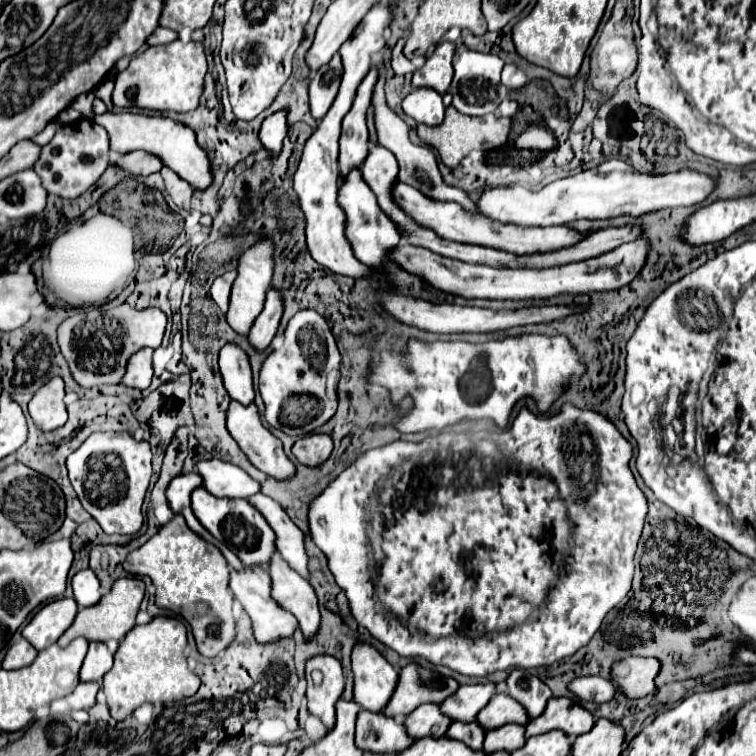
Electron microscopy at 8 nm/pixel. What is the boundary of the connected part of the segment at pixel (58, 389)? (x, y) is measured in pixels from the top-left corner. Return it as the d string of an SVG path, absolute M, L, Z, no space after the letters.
M61 377L49 379L29 401L29 415L43 431L53 431L65 425L67 409L63 403L65 383Z

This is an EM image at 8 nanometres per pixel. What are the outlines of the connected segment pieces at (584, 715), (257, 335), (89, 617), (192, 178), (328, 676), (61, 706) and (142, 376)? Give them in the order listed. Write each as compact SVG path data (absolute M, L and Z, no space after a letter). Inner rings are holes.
M551 697L545 711L537 717L531 719L525 725L525 737L533 737L533 735L541 735L545 731L553 731L553 729L561 729L567 733L569 739L575 739L583 733L587 733L593 727L595 719L589 711L585 711L579 703L567 699L567 697Z
M269 289L267 299L265 299L265 309L257 317L257 321L253 323L253 329L249 333L249 343L255 351L263 351L271 345L271 341L277 333L281 315L283 315L281 297L277 297L277 293L273 293L273 289Z
M121 577L113 583L111 591L99 599L97 605L85 607L77 613L73 625L59 637L59 647L67 647L75 637L85 637L87 641L103 641L107 643L109 639L123 639L133 627L135 627L135 615L139 611L139 605L145 595L145 583L141 579L131 579L131 577Z
M103 113L95 115L93 119L97 125L105 127L109 133L111 149L117 153L131 153L135 149L145 149L149 153L155 153L163 157L163 163L173 169L183 181L187 181L195 191L205 191L213 183L211 175L211 163L207 153L197 145L193 129L189 129L183 123L177 123L169 117L149 117L143 113Z
M315 655L306 662L305 678L309 683L306 690L307 709L331 731L335 725L335 703L341 697L345 685L341 663L331 655ZM315 669L323 673L321 685L315 685L311 679Z
M79 683L77 689L73 693L69 693L69 697L57 699L51 705L53 713L71 713L77 709L91 709L95 705L95 695L99 691L99 683Z
M149 347L137 351L127 363L127 371L121 379L121 385L133 387L133 389L139 389L139 391L147 389L151 385L151 377L153 377L151 355L153 355L153 349L149 349Z

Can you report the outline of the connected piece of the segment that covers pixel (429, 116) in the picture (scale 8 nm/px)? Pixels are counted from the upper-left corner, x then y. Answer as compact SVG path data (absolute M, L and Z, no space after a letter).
M413 89L405 99L403 99L403 111L413 117L417 123L425 125L441 125L443 121L443 103L441 95L433 89Z

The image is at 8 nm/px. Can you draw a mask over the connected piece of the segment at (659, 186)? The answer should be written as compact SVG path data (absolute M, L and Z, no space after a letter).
M609 159L599 167L581 171L577 175L557 179L539 191L523 187L505 187L485 191L477 209L497 221L517 225L567 225L577 219L613 219L613 217L641 217L645 213L661 211L667 207L691 207L701 203L713 189L713 181L693 169L681 169L665 175L643 175L621 159Z

